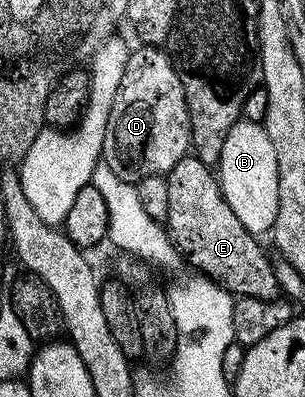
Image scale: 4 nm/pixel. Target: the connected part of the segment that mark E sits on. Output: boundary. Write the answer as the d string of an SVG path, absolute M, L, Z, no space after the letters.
M187 157L176 161L164 176L168 187L168 213L164 222L174 250L212 282L235 297L277 299L280 295L275 264L266 260L259 240L232 213L211 166Z

